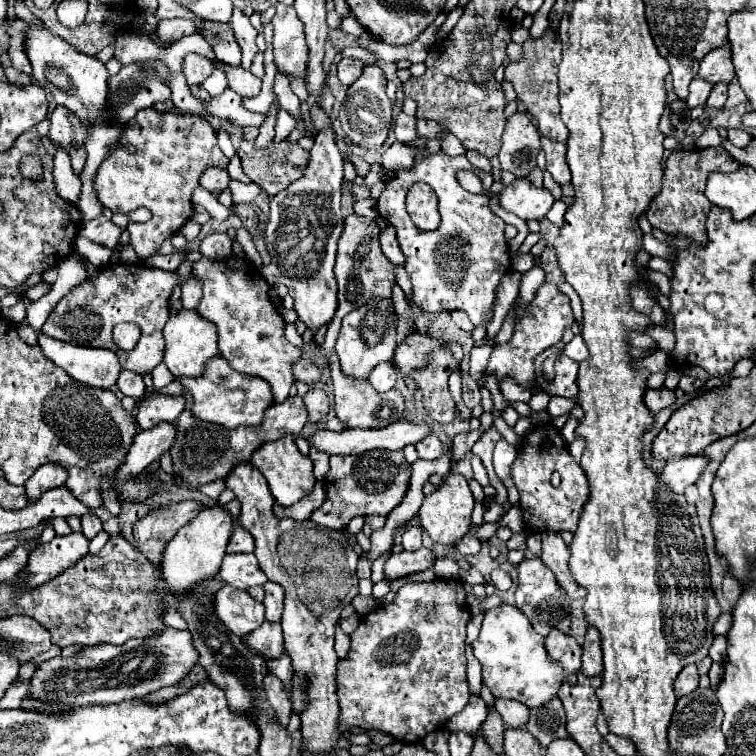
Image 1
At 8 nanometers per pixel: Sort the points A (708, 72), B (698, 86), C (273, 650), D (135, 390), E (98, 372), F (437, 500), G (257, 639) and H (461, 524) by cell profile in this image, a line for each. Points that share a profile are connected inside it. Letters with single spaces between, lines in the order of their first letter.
A
B
C G
D
E
F H

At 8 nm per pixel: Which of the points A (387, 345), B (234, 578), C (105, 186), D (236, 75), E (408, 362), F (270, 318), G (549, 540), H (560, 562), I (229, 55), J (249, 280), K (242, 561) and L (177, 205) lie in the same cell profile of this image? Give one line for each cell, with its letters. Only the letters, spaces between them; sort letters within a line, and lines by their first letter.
A
B K
C L
D
E
F J
G H
I

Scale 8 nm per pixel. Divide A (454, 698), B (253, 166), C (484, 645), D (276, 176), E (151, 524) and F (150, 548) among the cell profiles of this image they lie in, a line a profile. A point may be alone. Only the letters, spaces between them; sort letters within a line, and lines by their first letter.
A
B D
C
E F

